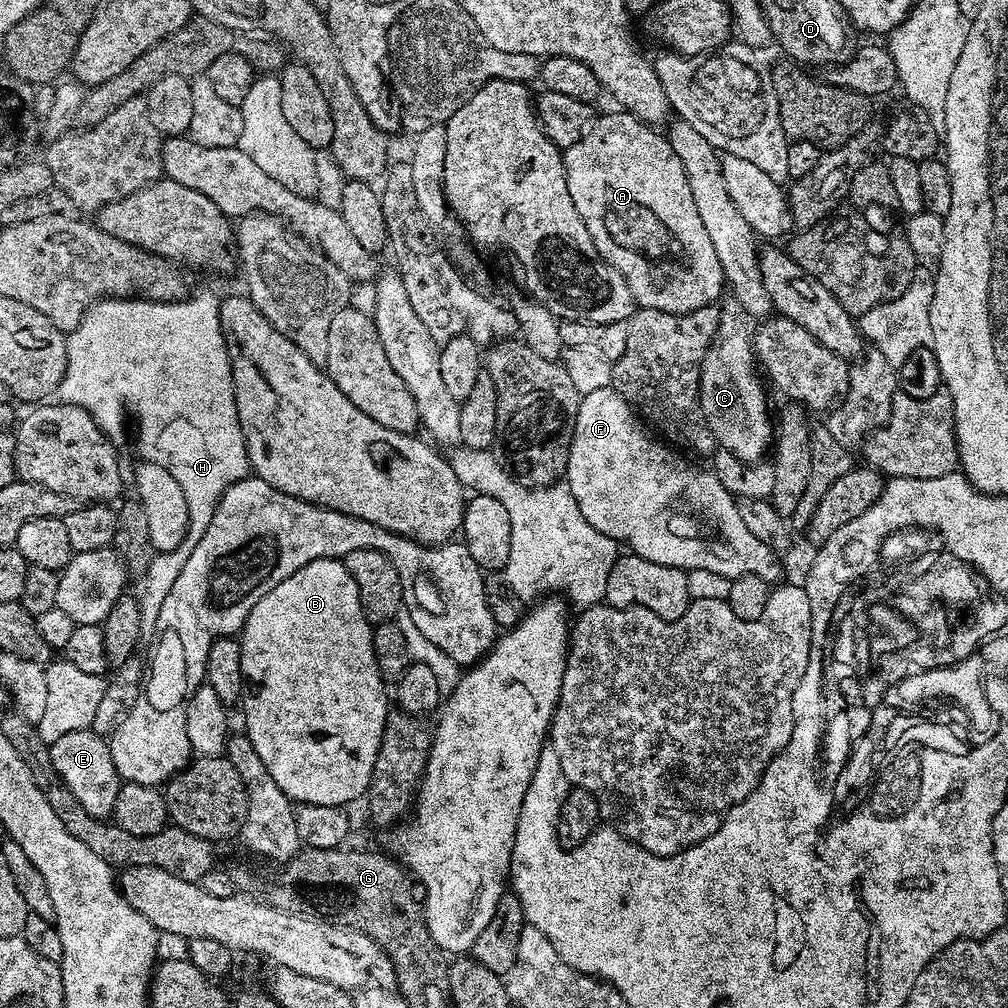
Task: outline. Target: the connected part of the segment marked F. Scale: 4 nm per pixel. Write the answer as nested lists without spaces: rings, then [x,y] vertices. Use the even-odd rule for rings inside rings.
[[[615,388],[594,390],[594,394],[581,396],[568,455],[566,483],[590,526],[621,545],[629,544],[635,555],[662,566],[714,570],[714,574],[729,578],[754,574],[763,580],[775,581],[780,572],[776,565],[777,555],[754,538],[750,530],[746,530],[740,504],[722,486],[722,482],[718,482],[715,472],[683,460],[680,457],[683,455],[667,443],[651,440],[643,427],[645,425],[638,419],[632,405],[626,403]]]

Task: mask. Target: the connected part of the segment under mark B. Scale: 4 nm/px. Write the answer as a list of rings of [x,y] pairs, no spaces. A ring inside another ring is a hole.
[[[333,558],[330,560],[315,560],[302,570],[290,574],[270,594],[266,594],[250,610],[246,618],[244,627],[239,633],[238,639],[240,649],[242,650],[242,674],[246,684],[246,695],[242,700],[242,709],[244,708],[244,726],[243,731],[247,733],[250,742],[254,744],[254,749],[262,758],[263,765],[270,772],[270,778],[285,792],[292,802],[297,805],[317,804],[318,806],[341,806],[351,805],[351,800],[356,800],[365,795],[368,791],[368,783],[374,770],[374,758],[378,758],[378,746],[382,742],[382,730],[386,726],[386,718],[390,711],[390,696],[384,693],[386,681],[380,675],[376,659],[374,658],[374,646],[372,645],[373,625],[368,623],[364,616],[364,611],[358,598],[358,586],[354,586],[354,578],[346,570],[343,559]]]

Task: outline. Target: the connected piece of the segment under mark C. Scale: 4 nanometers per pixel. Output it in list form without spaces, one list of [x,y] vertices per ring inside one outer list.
[[[735,298],[726,300],[720,308],[716,333],[700,364],[700,409],[712,437],[723,451],[737,456],[743,464],[757,465],[765,459],[764,451],[767,448],[769,451],[773,443],[774,420],[768,417],[768,400],[760,385],[749,317]]]

